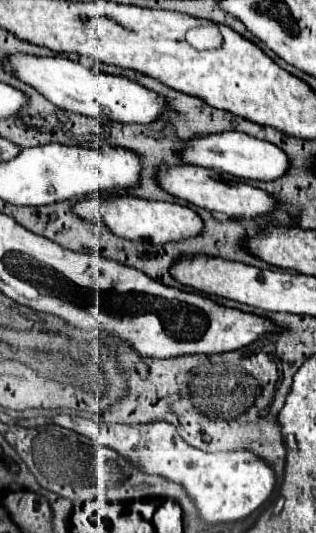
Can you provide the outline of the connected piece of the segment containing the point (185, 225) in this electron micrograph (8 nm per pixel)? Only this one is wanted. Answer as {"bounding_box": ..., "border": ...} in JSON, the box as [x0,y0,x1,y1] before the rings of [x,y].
{"bounding_box":[71,195,203,245],"border":[[[111,195],[111,197],[87,197],[77,199],[71,205],[71,211],[91,223],[103,223],[113,235],[131,239],[131,241],[149,241],[153,245],[163,245],[167,241],[179,241],[193,235],[199,235],[203,229],[203,221],[195,211],[189,207],[183,207],[179,203],[167,203],[167,201],[147,201],[133,195]]]}

